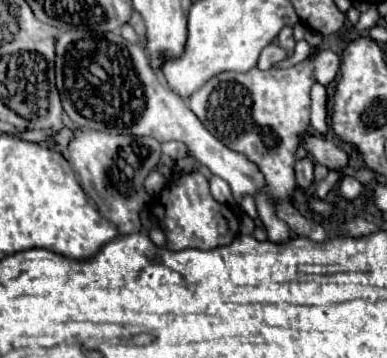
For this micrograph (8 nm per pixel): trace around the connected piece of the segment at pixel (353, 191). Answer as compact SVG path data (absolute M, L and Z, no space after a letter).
M342 177L340 183L338 183L338 189L340 189L340 195L348 201L354 201L358 195L360 195L360 189L362 185L354 179L354 177Z

